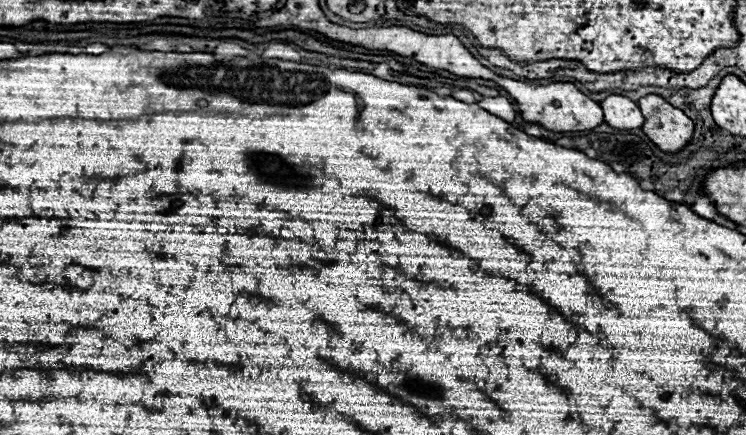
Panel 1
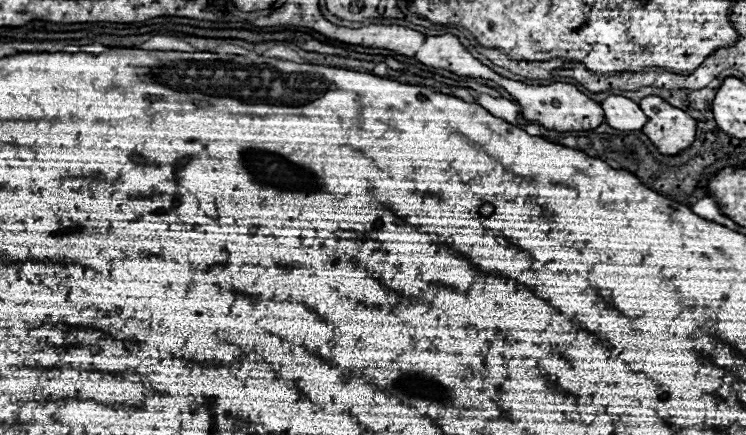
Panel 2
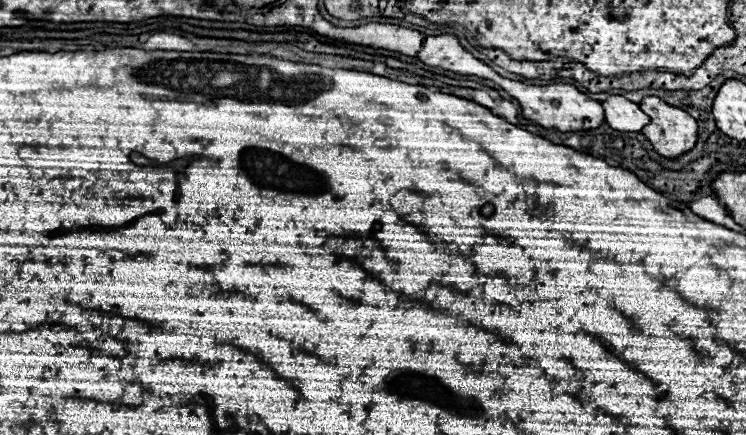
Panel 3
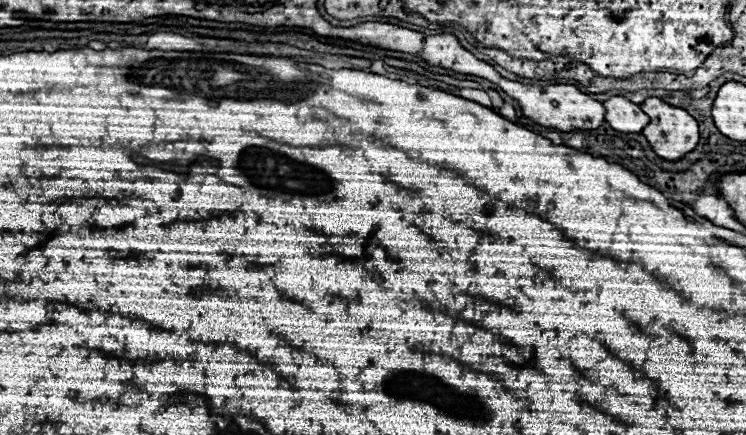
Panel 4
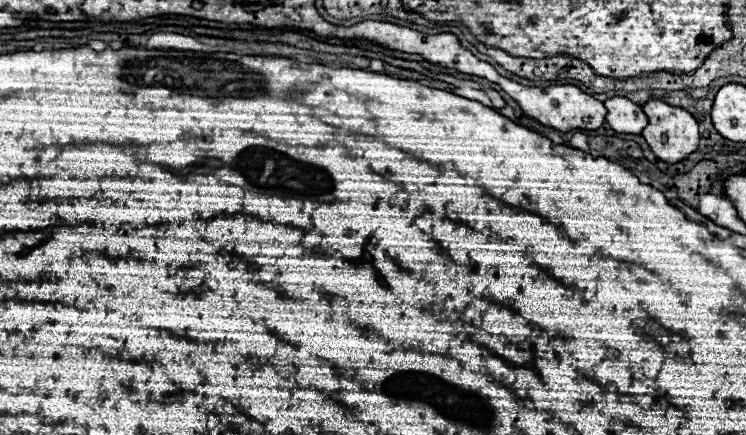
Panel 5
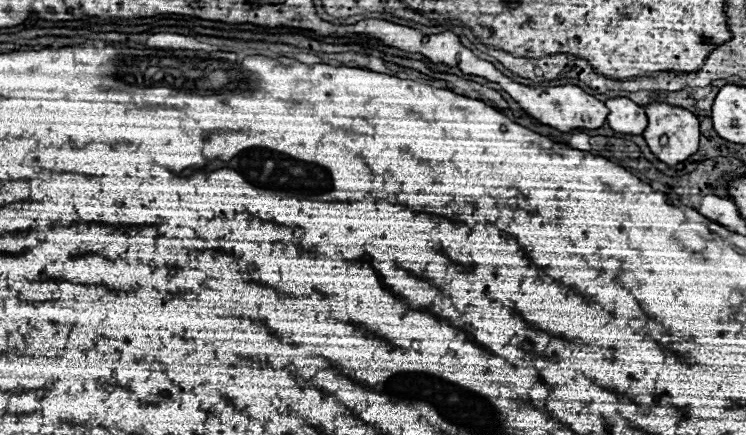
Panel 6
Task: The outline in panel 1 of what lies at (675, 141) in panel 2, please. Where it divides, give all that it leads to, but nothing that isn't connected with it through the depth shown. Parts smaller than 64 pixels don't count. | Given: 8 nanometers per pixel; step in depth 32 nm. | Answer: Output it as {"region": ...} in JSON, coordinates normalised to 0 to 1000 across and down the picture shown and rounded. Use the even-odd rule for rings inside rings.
{"region":[[[879,216],[858,225],[855,244],[866,271],[861,290],[863,308],[887,349],[909,349],[925,331],[930,308],[930,280],[914,253],[903,248]]]}

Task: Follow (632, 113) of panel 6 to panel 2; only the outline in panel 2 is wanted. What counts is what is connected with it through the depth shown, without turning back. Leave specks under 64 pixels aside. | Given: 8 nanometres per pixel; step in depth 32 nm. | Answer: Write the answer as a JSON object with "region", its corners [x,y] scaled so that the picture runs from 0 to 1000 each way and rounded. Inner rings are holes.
{"region":[[[815,221],[807,234],[810,262],[812,262],[812,280],[826,294],[826,299],[861,299],[866,285],[866,267],[861,262],[858,244],[836,221]]]}

